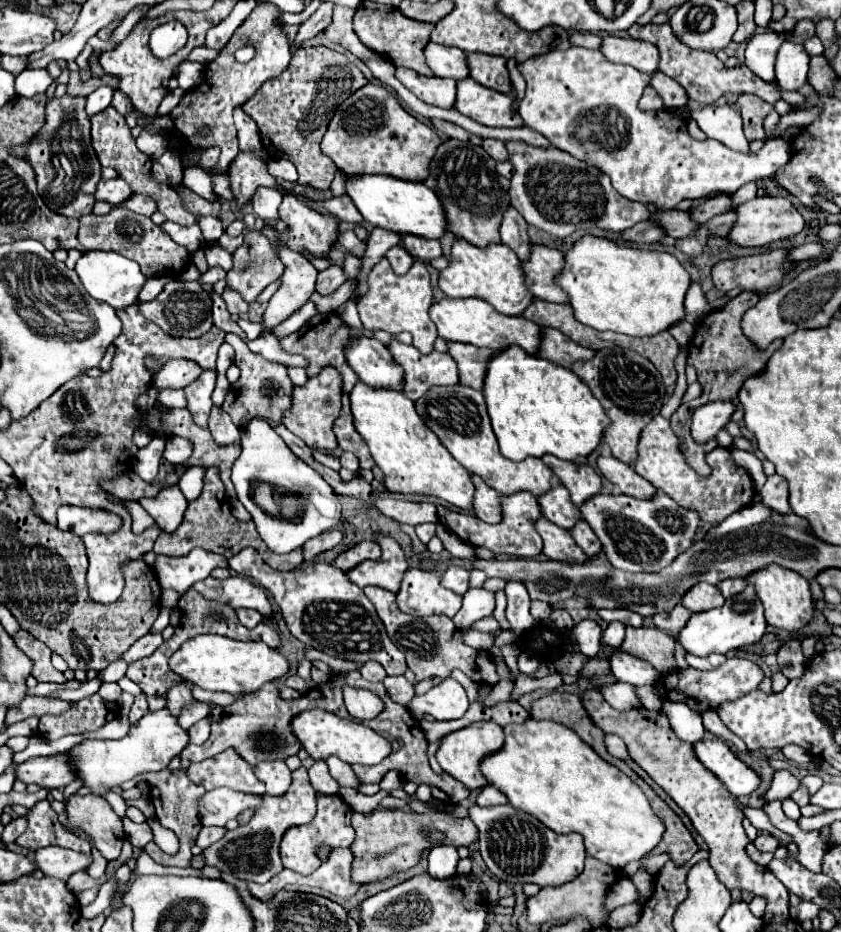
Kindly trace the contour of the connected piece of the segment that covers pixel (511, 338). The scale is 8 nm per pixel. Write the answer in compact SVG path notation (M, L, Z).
M445 297L441 301L435 301L429 307L429 315L431 315L431 321L437 325L439 337L449 339L449 341L471 343L475 347L489 347L493 351L501 351L509 345L519 345L531 355L535 355L537 347L539 347L539 333L541 333L539 325L535 325L533 321L527 321L523 317L501 315L483 299L475 299L475 297L451 299L451 297Z

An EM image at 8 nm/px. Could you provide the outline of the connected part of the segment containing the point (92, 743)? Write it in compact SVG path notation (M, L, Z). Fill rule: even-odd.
M147 711L131 731L119 741L103 741L103 739L83 739L79 745L71 747L67 755L67 763L73 769L75 777L91 791L91 795L103 797L105 793L121 787L125 781L149 773L149 771L163 771L169 759L183 751L189 743L189 735L185 729L177 725L177 719L167 711Z

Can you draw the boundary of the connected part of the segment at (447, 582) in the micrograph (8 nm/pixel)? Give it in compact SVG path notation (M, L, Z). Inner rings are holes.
M451 565L451 567L443 573L441 581L443 581L443 587L455 591L457 595L463 595L463 593L469 589L469 583L467 583L467 581L469 581L469 571L463 569L463 567Z

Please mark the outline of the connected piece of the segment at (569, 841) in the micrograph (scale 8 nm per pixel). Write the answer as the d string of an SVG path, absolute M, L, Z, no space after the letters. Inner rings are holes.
M511 805L501 807L469 807L469 817L479 829L479 853L487 869L509 883L537 883L539 887L559 885L575 879L583 871L585 845L579 833L559 835L539 823L533 815L525 815Z

